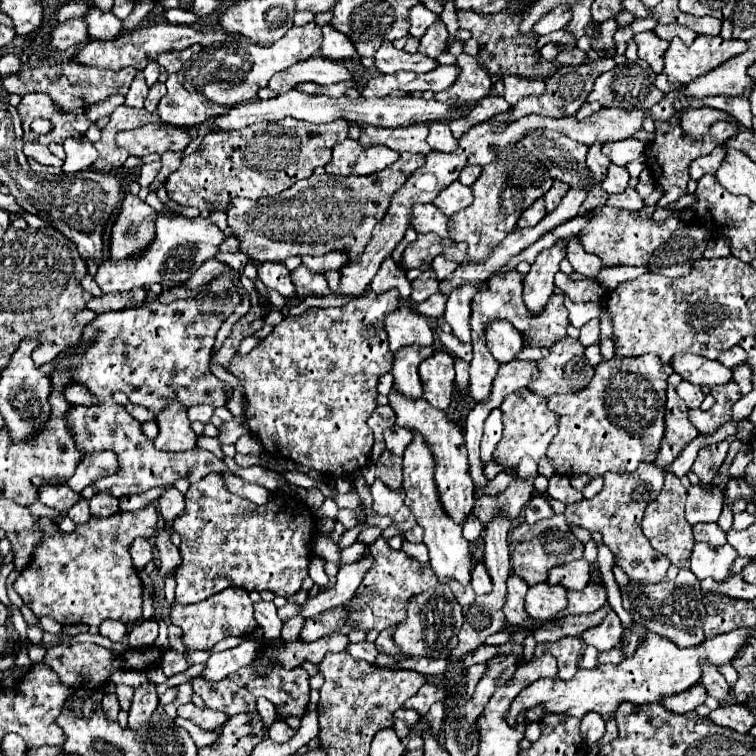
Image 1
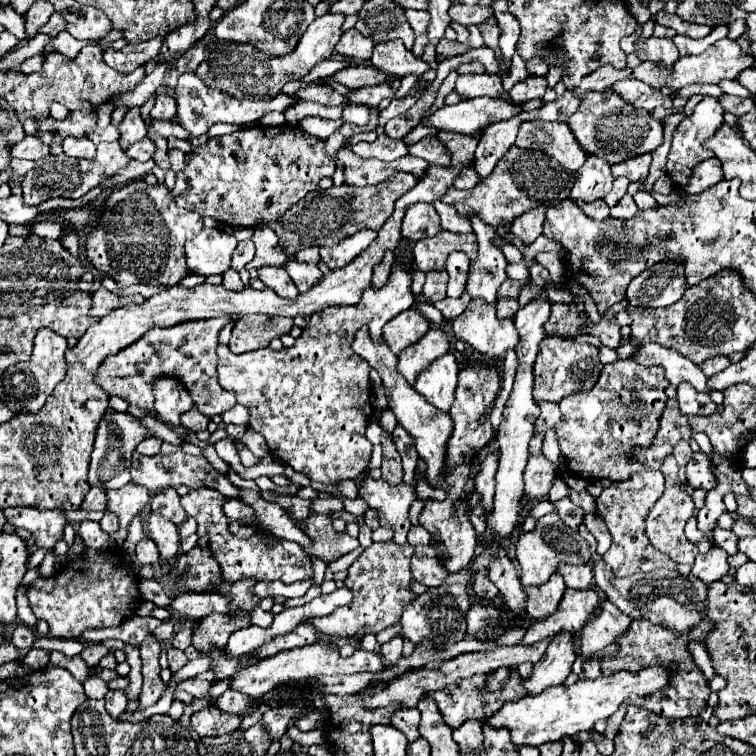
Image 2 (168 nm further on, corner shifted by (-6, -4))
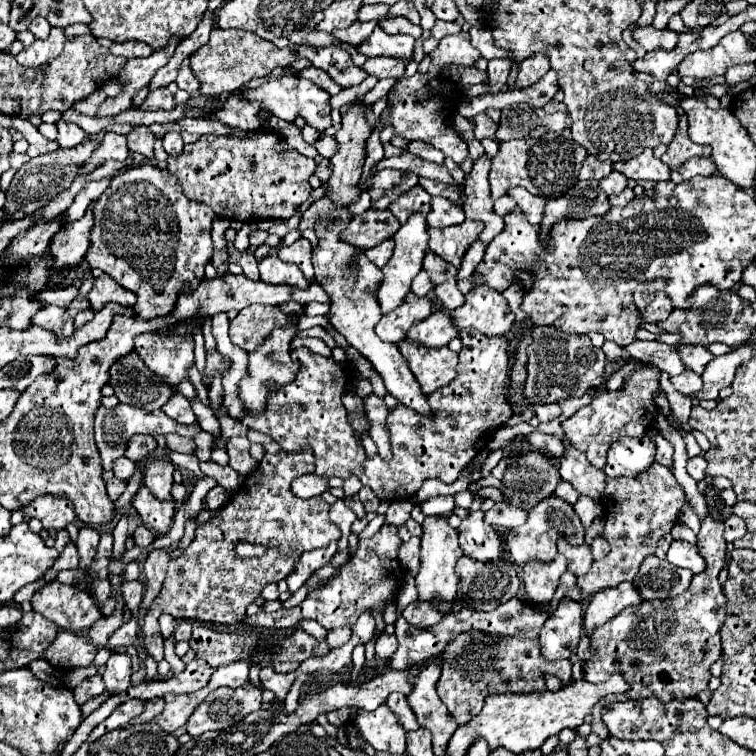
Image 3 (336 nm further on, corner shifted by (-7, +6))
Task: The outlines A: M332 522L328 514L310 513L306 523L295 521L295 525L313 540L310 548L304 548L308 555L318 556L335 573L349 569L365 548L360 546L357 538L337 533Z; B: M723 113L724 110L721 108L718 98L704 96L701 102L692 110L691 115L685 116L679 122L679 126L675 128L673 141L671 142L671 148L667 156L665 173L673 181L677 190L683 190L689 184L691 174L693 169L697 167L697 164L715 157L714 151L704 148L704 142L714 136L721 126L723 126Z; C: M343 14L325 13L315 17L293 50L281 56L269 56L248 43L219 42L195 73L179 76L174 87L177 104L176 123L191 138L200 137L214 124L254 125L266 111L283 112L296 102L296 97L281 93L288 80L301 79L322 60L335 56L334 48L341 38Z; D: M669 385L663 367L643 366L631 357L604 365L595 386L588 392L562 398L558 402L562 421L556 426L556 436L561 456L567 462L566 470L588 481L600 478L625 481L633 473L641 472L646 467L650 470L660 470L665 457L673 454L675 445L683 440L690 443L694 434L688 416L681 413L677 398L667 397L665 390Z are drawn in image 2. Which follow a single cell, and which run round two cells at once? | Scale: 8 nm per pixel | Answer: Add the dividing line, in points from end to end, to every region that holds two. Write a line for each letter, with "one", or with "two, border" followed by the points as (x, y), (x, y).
A: two, border (359, 545), (347, 553), (339, 555), (328, 565)
B: one
C: two, border (193, 73), (209, 87), (232, 97), (253, 100), (272, 98), (280, 93)
D: two, border (668, 398), (651, 444), (646, 448), (638, 448), (634, 453), (634, 456), (646, 466)

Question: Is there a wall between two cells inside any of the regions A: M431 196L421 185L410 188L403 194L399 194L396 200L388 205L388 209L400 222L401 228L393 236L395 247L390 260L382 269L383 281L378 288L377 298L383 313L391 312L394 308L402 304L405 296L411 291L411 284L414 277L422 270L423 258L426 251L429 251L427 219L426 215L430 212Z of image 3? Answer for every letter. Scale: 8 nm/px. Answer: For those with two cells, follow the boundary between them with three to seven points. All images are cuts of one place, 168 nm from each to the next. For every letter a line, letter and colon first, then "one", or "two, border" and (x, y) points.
A: two, border (425, 215), (420, 212), (412, 213), (401, 225)

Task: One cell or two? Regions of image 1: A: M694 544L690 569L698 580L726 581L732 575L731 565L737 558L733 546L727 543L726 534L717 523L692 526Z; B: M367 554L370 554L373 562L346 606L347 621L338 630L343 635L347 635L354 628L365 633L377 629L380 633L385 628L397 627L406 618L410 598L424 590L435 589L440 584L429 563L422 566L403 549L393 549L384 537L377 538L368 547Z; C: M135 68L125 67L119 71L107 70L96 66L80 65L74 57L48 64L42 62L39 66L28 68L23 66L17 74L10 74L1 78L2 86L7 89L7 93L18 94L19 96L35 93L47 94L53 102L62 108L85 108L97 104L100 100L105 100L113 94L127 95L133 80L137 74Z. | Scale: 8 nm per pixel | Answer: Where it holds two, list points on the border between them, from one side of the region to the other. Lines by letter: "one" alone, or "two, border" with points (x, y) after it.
A: two, border (696, 543), (704, 541), (711, 546), (726, 543)
B: one
C: one

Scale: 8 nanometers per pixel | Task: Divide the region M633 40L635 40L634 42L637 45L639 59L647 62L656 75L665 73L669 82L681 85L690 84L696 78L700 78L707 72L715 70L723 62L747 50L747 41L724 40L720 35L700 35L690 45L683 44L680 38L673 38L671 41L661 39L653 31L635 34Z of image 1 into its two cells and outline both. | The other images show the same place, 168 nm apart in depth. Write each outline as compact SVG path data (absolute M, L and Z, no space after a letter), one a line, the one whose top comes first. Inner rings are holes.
M653 31L635 34L633 40L637 45L639 59L647 62L656 75L663 73L664 54L670 46L670 41L659 38Z
M700 35L690 45L683 44L680 38L673 38L670 41L670 46L664 54L664 70L663 73L667 75L667 79L671 83L679 83L681 85L690 84L696 78L700 78L715 70L723 62L742 54L747 50L747 41L729 39L724 40L720 35Z

